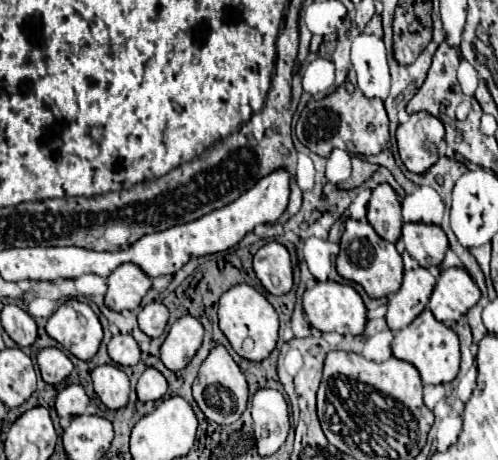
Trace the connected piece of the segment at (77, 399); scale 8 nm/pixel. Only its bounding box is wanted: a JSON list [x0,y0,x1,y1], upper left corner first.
[56,384,88,418]

